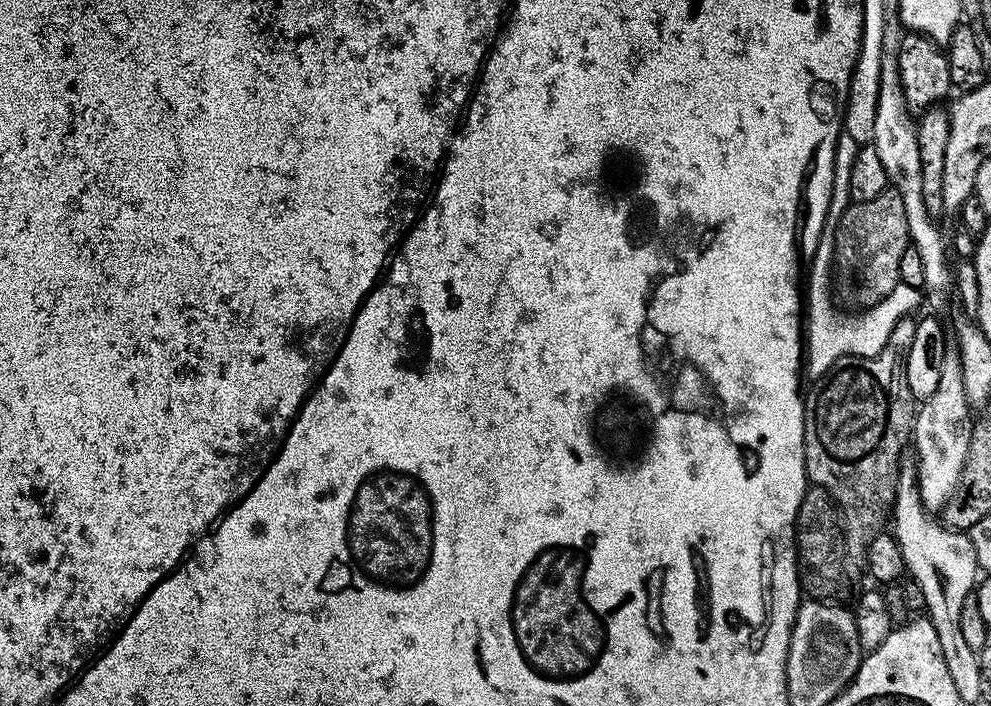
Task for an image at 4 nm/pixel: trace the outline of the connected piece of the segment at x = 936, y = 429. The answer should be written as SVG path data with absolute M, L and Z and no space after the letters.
M955 350L945 351L942 374L934 394L919 405L916 426L912 430L914 448L916 444L916 488L920 491L920 502L929 513L936 514L944 509L946 502L958 486L962 466L970 446L970 434L974 416L966 398L966 386L962 386L960 354Z

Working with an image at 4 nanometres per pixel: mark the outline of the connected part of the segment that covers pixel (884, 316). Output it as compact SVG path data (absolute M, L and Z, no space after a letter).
M841 131L836 149L834 150L834 170L832 171L832 185L830 186L830 202L826 206L826 218L822 226L822 234L818 238L818 246L811 253L812 269L806 272L806 372L812 378L819 378L848 356L873 356L886 346L894 326L898 326L900 320L909 319L912 311L922 304L921 289L914 286L899 284L890 290L871 308L849 314L847 311L839 312L832 305L834 300L834 234L838 230L838 222L842 214L852 203L850 198L850 170L854 166L854 158L858 154L861 145L854 142L850 135Z

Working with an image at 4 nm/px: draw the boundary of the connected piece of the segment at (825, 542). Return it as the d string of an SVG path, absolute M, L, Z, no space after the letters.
M809 487L804 493L796 515L796 562L800 570L800 586L805 597L832 602L844 588L844 564L840 561L841 553L832 552L832 543L838 540L838 520L834 515L832 497L824 488Z

